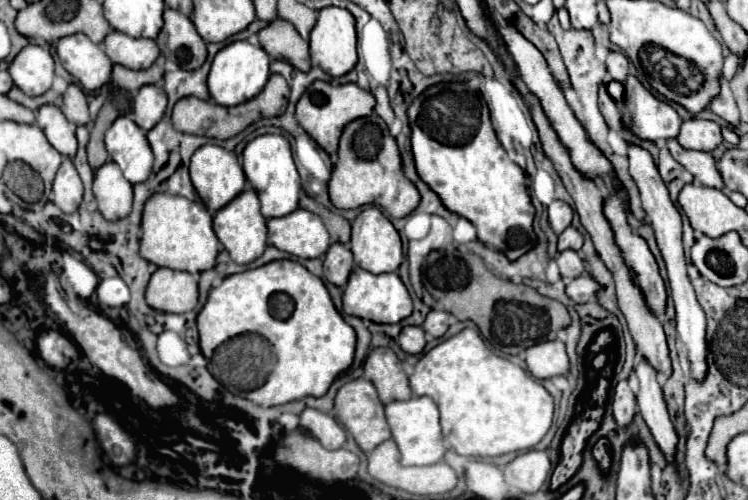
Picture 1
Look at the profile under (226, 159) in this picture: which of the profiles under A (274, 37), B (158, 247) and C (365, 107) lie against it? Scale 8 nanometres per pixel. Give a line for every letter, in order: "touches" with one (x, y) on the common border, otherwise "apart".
A: apart
B: touches (205, 207)
C: apart

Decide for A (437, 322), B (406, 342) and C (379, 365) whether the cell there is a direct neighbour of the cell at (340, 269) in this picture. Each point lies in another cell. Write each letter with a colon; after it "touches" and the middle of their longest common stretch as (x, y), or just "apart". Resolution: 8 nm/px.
A: apart
B: apart
C: apart

